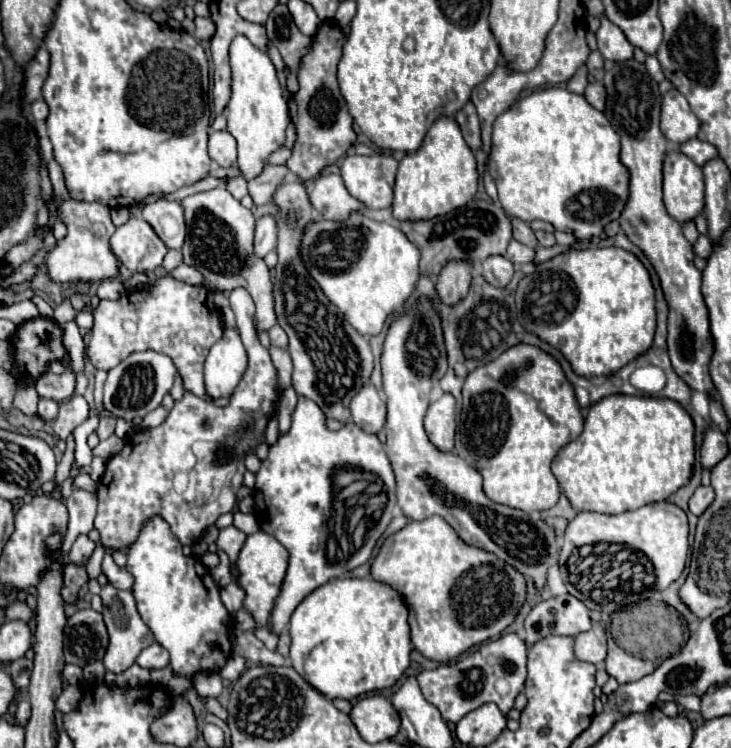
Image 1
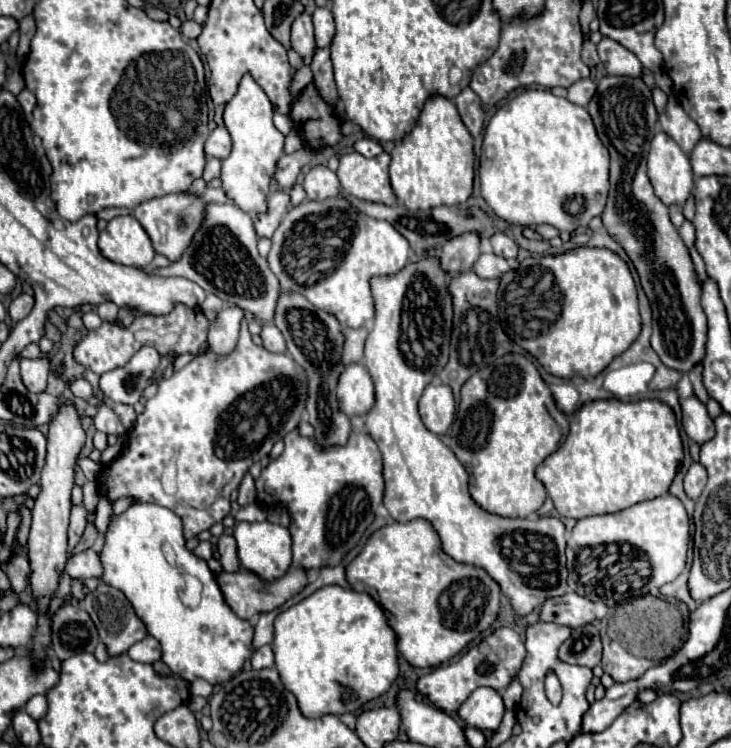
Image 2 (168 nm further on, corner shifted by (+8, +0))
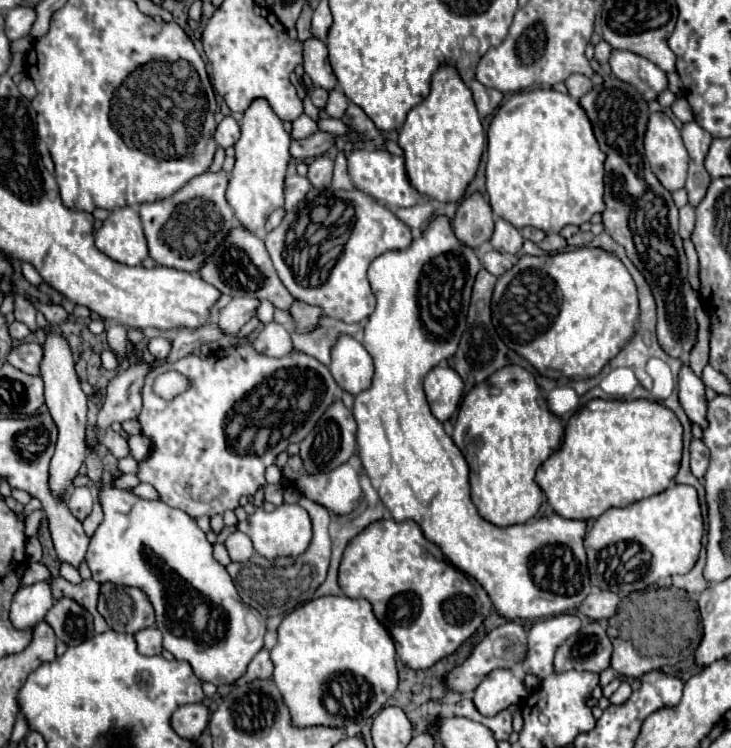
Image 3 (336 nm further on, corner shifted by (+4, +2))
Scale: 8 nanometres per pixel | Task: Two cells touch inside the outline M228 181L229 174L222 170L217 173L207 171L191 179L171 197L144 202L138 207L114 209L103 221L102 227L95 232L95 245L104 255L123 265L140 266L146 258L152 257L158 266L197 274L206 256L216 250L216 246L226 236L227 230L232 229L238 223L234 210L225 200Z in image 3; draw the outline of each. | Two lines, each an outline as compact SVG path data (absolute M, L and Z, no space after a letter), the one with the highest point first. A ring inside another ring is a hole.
M205 172L194 177L175 195L141 203L137 207L149 249L149 257L158 266L171 267L179 271L197 274L206 256L216 250L216 246L238 222L234 210L225 200L229 174Z
M137 207L112 210L102 227L95 232L95 245L118 263L142 265L149 257L149 249Z

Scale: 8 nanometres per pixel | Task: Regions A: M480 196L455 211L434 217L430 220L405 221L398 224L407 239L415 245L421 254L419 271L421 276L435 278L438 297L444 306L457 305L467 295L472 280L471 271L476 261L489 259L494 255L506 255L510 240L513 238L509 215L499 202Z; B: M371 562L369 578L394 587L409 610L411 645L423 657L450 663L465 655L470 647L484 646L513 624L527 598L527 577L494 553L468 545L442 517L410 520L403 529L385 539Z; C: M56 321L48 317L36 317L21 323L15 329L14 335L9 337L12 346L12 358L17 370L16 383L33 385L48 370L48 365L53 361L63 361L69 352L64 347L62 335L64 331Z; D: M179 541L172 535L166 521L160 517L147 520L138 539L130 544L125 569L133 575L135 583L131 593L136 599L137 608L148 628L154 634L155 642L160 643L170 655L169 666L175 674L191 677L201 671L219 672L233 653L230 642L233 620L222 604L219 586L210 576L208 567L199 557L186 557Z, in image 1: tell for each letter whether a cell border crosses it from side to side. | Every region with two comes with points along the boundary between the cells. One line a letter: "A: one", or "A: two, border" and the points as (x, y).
A: two, border (470, 263), (464, 260), (449, 261), (435, 278)
B: one
C: one
D: one

